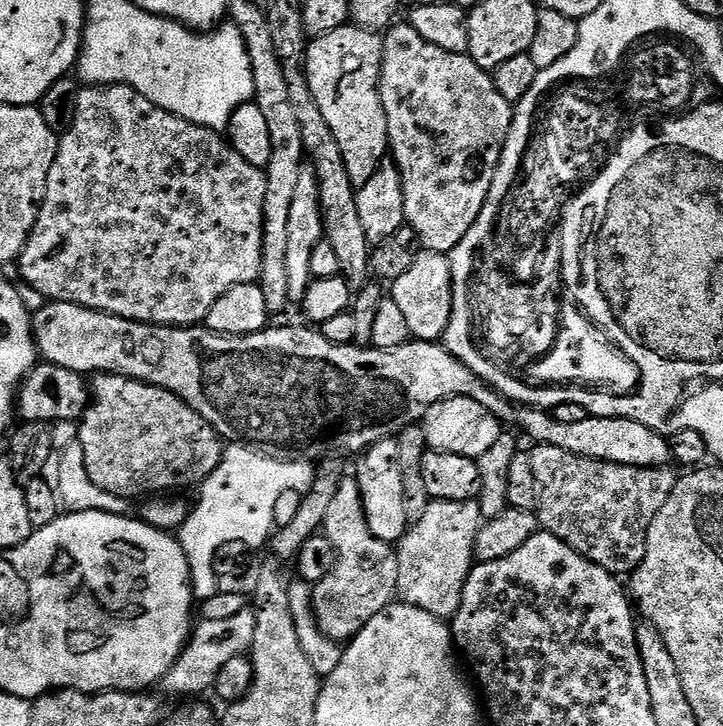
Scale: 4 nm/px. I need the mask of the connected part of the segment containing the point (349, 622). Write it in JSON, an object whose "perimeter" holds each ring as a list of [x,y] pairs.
{"perimeter":[[[346,478],[338,486],[322,532],[333,543],[337,564],[328,577],[312,588],[311,611],[322,634],[337,642],[348,642],[368,625],[370,618],[397,599],[397,549],[374,538],[355,478]]]}

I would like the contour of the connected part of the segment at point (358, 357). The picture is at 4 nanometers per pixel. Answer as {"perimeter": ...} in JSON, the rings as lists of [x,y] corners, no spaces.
{"perimeter":[[[61,300],[45,303],[44,307],[35,309],[32,317],[36,351],[47,363],[81,374],[92,372],[125,376],[156,388],[165,388],[202,414],[202,418],[206,418],[206,422],[210,422],[212,429],[225,441],[259,446],[264,450],[285,448],[288,451],[285,453],[295,454],[309,462],[359,457],[378,442],[396,438],[407,427],[419,425],[430,406],[455,396],[465,396],[478,402],[501,422],[516,416],[521,430],[532,442],[558,446],[558,450],[566,450],[582,458],[635,468],[662,468],[672,460],[668,440],[637,420],[589,414],[582,422],[558,422],[552,419],[551,411],[543,408],[517,407],[513,401],[489,388],[488,383],[478,378],[478,374],[474,374],[462,361],[454,358],[443,343],[412,340],[387,352],[355,343],[335,344],[324,337],[323,331],[312,326],[303,327],[269,326],[262,332],[245,336],[223,336],[211,332],[207,326],[167,328],[164,324],[141,324],[138,320],[111,316],[109,312],[99,312]]]}

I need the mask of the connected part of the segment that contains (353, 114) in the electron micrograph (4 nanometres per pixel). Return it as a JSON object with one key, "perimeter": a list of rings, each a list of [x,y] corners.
{"perimeter":[[[345,26],[325,36],[317,36],[308,45],[305,70],[310,92],[314,96],[314,102],[322,110],[327,125],[334,132],[338,146],[342,149],[342,158],[346,162],[346,174],[350,174],[350,182],[356,188],[366,186],[366,182],[370,182],[374,170],[378,170],[378,166],[390,152],[386,110],[380,101],[380,71],[382,70],[383,49],[383,39],[375,31],[359,26]]]}

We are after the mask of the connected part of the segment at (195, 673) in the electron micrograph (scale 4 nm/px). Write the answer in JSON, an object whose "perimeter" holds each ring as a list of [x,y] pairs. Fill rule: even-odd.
{"perimeter":[[[245,610],[234,614],[234,618],[225,618],[219,622],[201,619],[192,629],[188,645],[184,647],[179,662],[164,675],[162,688],[176,696],[200,696],[203,692],[211,693],[216,686],[216,679],[226,666],[239,656],[247,657],[254,642],[255,611]]]}

